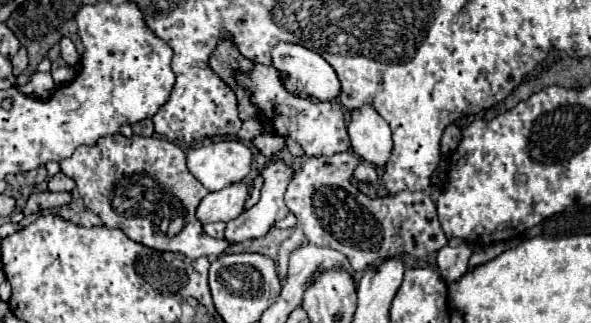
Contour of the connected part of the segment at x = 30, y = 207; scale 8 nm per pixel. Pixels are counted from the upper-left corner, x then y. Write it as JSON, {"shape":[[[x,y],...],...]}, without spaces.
{"shape":[[[36,192],[36,194],[30,194],[26,206],[22,208],[22,212],[28,216],[28,214],[34,214],[34,212],[40,212],[40,210],[48,210],[48,208],[60,208],[64,204],[70,202],[70,192]]]}

